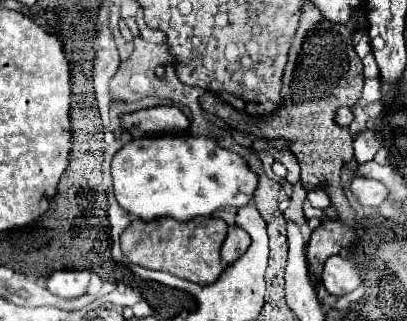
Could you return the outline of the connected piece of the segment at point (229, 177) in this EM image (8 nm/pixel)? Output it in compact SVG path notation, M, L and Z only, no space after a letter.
M192 133L132 139L114 155L112 177L120 207L146 221L170 215L184 223L198 215L210 217L222 207L244 207L256 187L256 175L240 155Z

